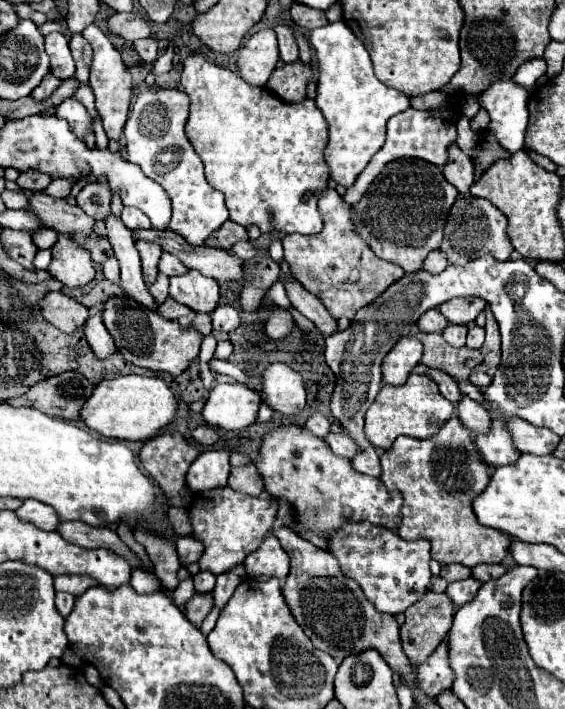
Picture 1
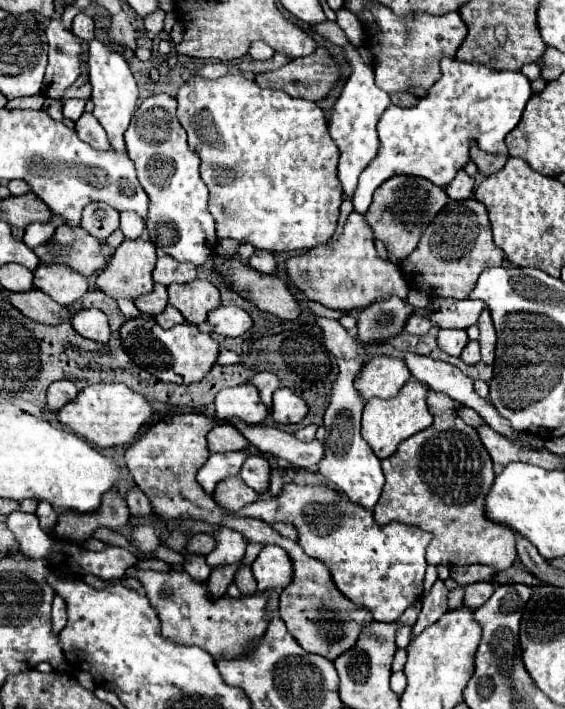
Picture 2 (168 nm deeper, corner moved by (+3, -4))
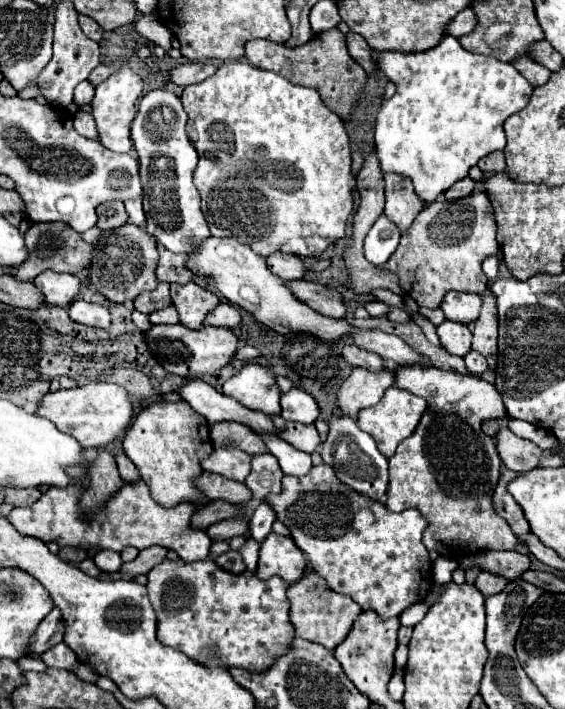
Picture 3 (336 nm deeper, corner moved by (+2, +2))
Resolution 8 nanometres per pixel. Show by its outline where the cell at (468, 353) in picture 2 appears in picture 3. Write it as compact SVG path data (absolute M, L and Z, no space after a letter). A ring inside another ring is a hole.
M470 351L470 353L464 357L464 361L466 361L468 371L470 371L470 373L474 373L474 375L484 375L484 373L486 373L486 369L488 369L486 359L484 359L482 355L474 353L474 351Z

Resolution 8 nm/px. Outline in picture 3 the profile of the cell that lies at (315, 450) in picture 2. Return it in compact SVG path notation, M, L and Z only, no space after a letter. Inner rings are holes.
M202 379L188 381L180 389L176 389L176 393L186 403L190 403L190 407L196 413L204 415L210 425L218 423L218 421L238 421L238 423L248 425L256 433L260 433L260 431L274 433L274 427L272 427L272 421L268 415L250 411L250 409L238 405L238 401L216 391L210 383L202 381Z

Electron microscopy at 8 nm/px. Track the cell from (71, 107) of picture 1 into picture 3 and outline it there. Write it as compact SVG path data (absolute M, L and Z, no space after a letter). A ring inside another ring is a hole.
M82 81L78 87L76 87L76 91L74 91L74 103L76 105L86 105L86 103L90 103L92 101L92 97L94 97L94 85L90 83L90 81Z

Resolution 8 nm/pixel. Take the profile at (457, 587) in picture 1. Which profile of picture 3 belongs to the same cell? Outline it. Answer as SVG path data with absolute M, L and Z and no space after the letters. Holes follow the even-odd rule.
M481 571L476 579L475 586L484 597L490 597L490 595L500 593L500 591L506 587L506 583L508 583L506 577L500 577L500 575L494 575L494 573L487 571Z

